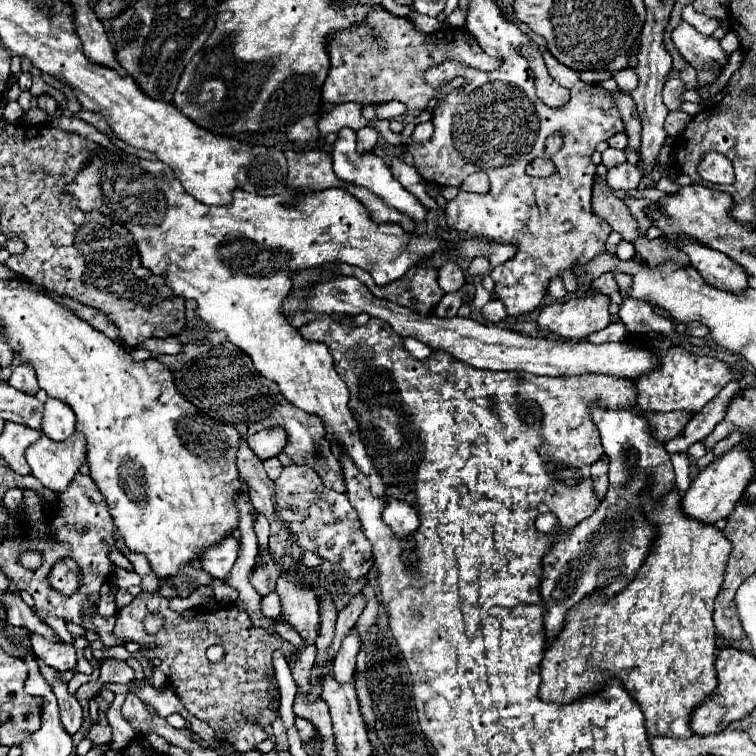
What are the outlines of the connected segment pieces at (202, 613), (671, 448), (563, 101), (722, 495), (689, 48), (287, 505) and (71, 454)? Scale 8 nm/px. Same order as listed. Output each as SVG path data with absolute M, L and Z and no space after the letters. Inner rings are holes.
M141 591L127 607L117 611L113 633L123 641L133 641L139 645L157 643L161 647L155 651L155 657L161 661L159 669L165 673L169 687L177 693L183 707L191 715L205 721L215 731L219 741L229 743L239 753L247 753L257 749L257 745L267 739L267 731L259 725L259 713L267 707L279 707L279 695L269 695L269 687L275 681L271 655L281 651L289 667L293 667L293 659L297 655L289 641L281 639L277 633L269 633L267 629L253 625L249 615L235 603L223 603L215 611L193 607L185 609L183 613L175 613L167 609L167 597L163 597L159 591ZM147 613L161 613L165 617L165 627L153 637L149 637L141 625ZM211 645L221 645L225 649L223 661L211 663L205 657L205 651Z
M731 381L725 385L725 389L707 403L707 407L703 407L697 415L693 415L693 419L687 423L685 431L683 431L683 439L673 439L665 443L665 449L669 453L679 453L679 451L687 451L691 443L705 439L713 427L725 417L725 411L731 403L731 399L737 395L739 391L739 381Z
M527 44L521 47L519 53L528 62L534 74L534 84L537 96L551 109L565 107L569 101L569 91L563 89L559 83L553 80L547 71L544 59L536 45Z
M743 439L733 449L729 449L727 453L723 453L721 457L717 457L713 463L699 471L699 475L691 481L691 487L683 497L683 511L693 519L701 519L703 523L715 523L721 517L723 519L729 517L729 513L745 493L747 485L753 481L753 475L755 461L751 457L751 441Z
M681 21L673 29L671 39L673 39L673 45L677 47L677 51L681 53L681 57L695 69L709 67L713 61L721 63L721 65L727 63L725 51L721 49L719 41L695 31L695 27L691 27L685 21Z
M307 465L283 467L275 481L275 509L287 525L287 531L295 535L301 549L311 551L331 563L337 563L351 579L365 577L373 565L371 543L363 535L355 509L345 493L327 489L319 475Z
M75 431L67 441L51 441L41 435L25 451L25 459L31 467L31 475L37 477L47 489L65 491L75 471L85 461L85 437Z

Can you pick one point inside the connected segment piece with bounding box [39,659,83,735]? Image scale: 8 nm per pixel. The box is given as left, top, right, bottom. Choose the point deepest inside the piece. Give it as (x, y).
(70, 709)

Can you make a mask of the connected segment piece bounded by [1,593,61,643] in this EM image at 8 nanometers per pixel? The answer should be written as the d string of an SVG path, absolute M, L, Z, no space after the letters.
M9 593L1 597L3 603L7 605L7 621L11 625L21 625L27 627L31 633L37 633L41 637L45 637L47 641L61 641L59 635L43 621L39 621L39 617L33 613L33 609L17 595L17 593Z

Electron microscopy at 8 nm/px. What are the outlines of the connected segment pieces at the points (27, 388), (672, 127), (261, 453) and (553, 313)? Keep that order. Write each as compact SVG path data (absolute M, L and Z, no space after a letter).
M21 363L13 369L11 377L9 377L9 385L15 387L17 391L23 391L23 393L29 393L29 395L35 395L39 385L37 385L37 377L35 377L35 369L31 363Z
M671 111L667 115L667 119L665 119L665 131L667 131L667 135L677 137L683 131L683 127L687 127L689 121L691 121L691 115L687 115L683 111Z
M273 427L273 429L263 429L251 437L247 437L247 443L251 447L251 451L261 459L269 459L281 453L281 449L287 443L287 433L281 427Z
M587 293L583 299L551 301L541 309L537 325L561 339L579 341L585 335L605 329L611 323L607 309L609 303L611 299L603 293Z

